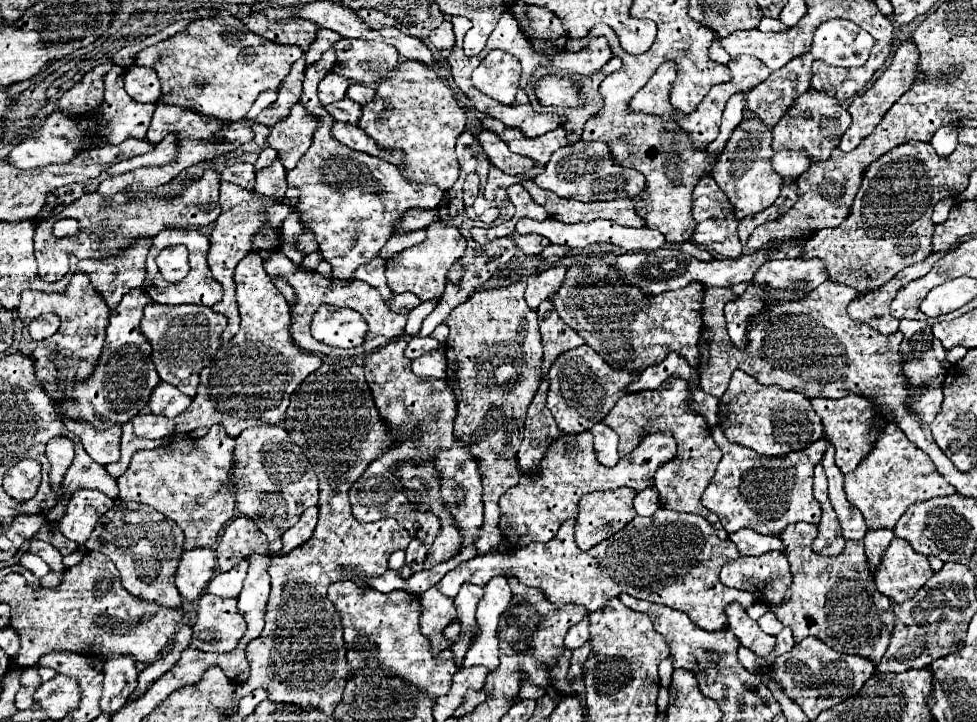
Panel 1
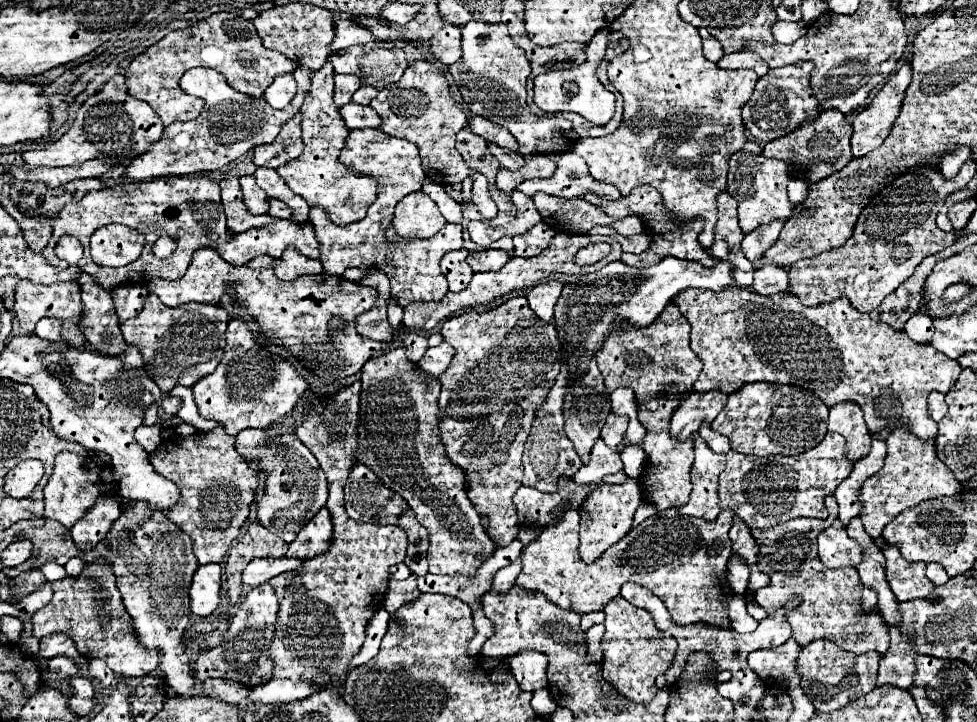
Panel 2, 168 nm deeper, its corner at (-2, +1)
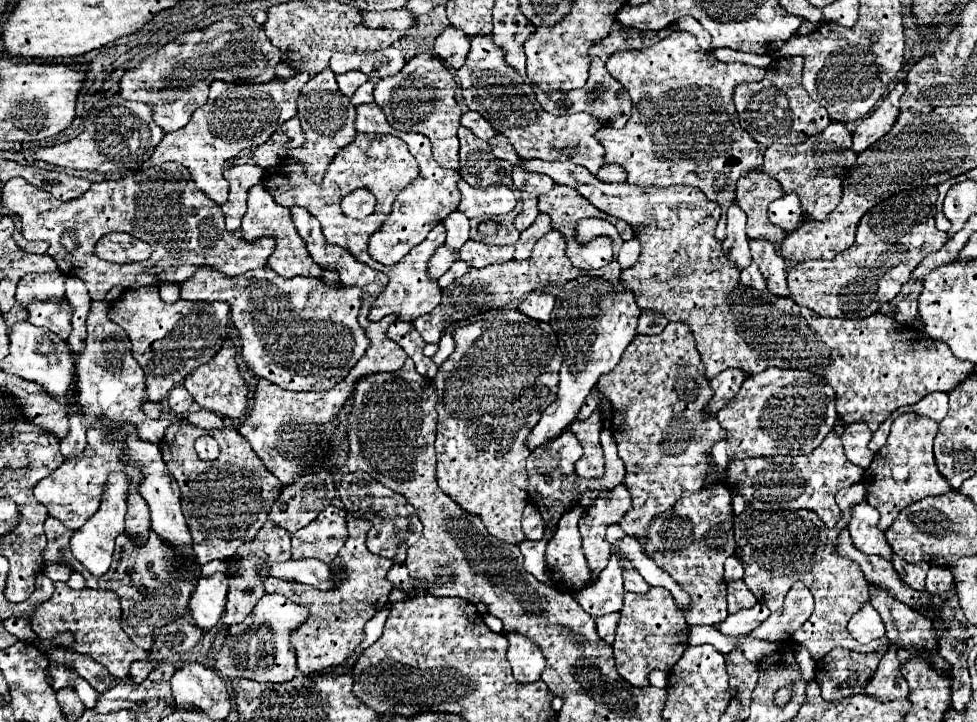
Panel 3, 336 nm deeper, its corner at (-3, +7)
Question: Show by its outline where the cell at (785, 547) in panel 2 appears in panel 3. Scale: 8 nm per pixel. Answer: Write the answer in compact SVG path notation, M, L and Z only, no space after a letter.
M863 482L841 489L837 492L836 503L842 511L841 520L832 528L832 534L819 534L819 524L823 524L817 514L809 510L777 510L761 512L745 508L741 516L735 516L735 540L737 540L737 558L741 558L745 568L745 584L765 606L781 606L787 590L793 582L805 582L815 598L815 610L809 620L793 634L793 640L803 644L813 660L823 658L833 648L847 648L857 652L873 652L881 644L887 644L887 638L877 638L871 644L859 644L847 632L847 622L859 610L859 606L869 600L867 582L861 574L861 568L845 558L835 554L835 538L841 530L848 529L851 508L866 500Z

